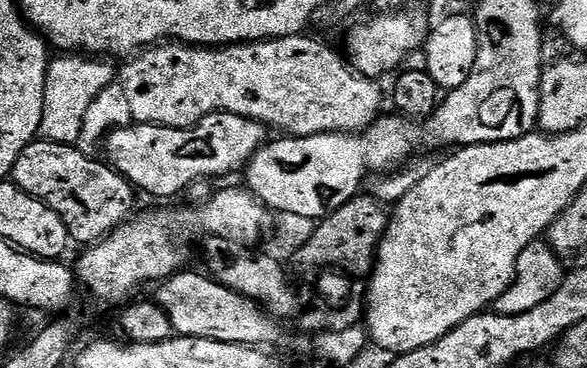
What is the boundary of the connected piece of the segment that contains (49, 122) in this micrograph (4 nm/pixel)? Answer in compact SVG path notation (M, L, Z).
M65 52L54 57L47 68L47 80L43 92L43 120L39 131L46 142L76 146L79 132L83 132L83 116L87 116L87 108L91 108L95 96L103 92L103 88L114 85L119 70L112 66L105 56L86 56L80 52Z

